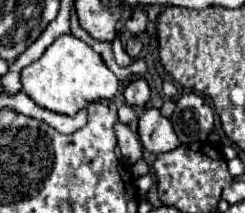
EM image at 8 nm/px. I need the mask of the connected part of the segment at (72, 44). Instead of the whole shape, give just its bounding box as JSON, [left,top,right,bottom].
[21,34,119,116]

